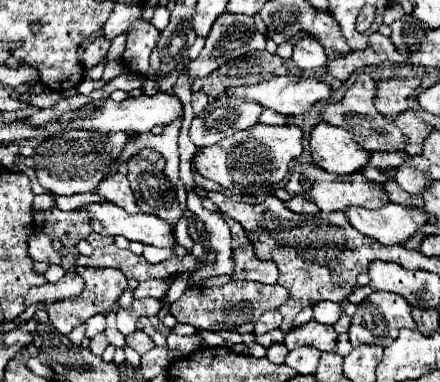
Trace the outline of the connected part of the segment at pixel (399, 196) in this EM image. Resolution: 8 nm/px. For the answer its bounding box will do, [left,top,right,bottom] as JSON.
[383,179,409,205]

